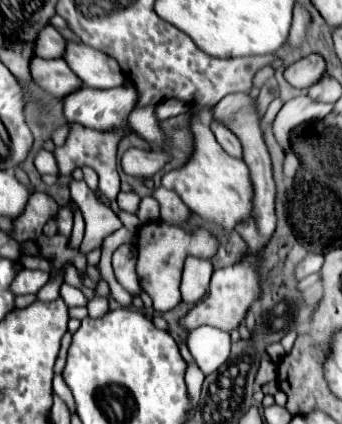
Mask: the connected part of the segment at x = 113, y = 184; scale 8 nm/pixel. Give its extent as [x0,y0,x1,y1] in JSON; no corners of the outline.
[55,126,119,202]

